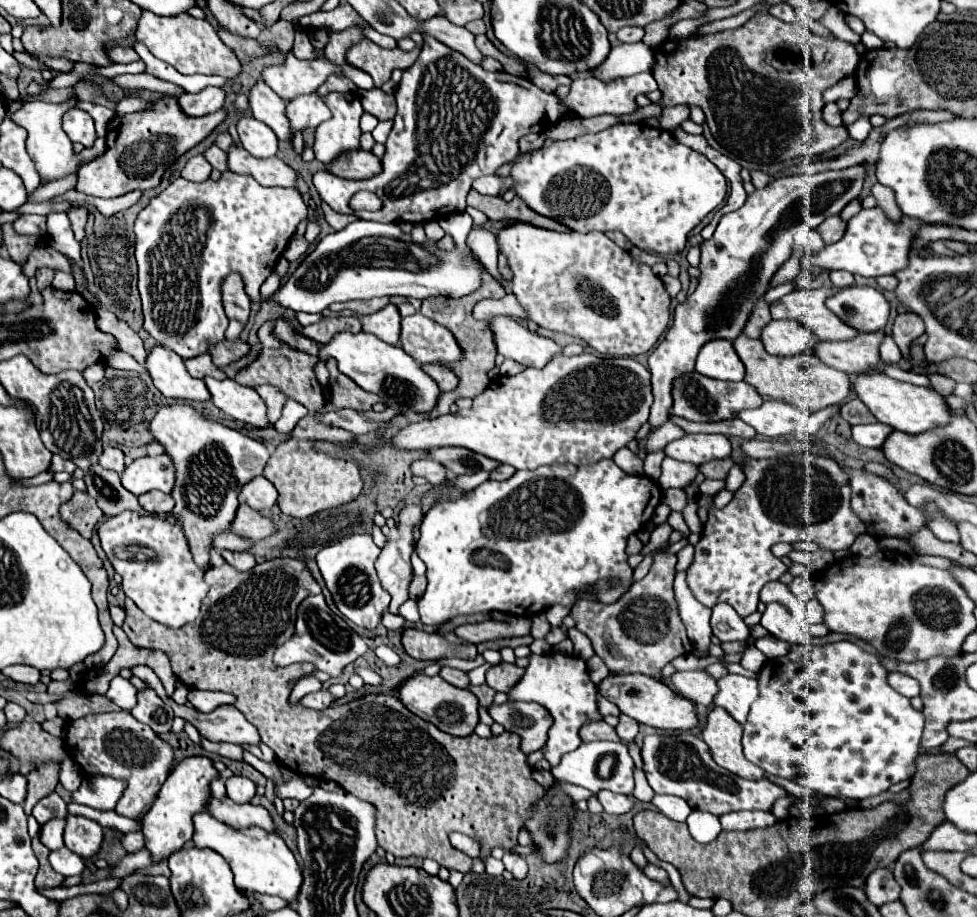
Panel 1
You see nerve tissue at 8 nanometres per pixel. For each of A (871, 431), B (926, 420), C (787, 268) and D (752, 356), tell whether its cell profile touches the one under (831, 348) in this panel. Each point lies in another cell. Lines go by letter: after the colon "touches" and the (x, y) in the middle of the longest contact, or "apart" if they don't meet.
A: apart
B: touches (865, 372)
C: apart
D: touches (828, 365)

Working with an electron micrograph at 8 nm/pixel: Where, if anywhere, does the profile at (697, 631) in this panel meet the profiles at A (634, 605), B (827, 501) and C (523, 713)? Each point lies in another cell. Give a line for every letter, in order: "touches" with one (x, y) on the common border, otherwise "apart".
A: touches (679, 614)
B: touches (693, 594)
C: apart

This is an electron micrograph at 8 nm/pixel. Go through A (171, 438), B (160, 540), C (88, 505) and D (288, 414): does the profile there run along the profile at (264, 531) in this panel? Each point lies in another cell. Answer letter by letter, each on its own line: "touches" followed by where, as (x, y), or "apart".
A: touches (235, 516)
B: apart
C: apart
D: apart

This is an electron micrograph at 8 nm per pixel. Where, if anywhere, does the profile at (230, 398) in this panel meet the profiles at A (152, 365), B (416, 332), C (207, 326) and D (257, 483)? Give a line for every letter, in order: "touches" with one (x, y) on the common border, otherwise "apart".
A: touches (207, 389)
B: apart
C: apart
D: apart

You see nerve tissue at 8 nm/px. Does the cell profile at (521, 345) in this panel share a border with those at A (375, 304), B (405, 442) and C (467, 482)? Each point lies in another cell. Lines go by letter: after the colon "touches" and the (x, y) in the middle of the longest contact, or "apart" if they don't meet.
A: apart
B: touches (546, 363)
C: apart

